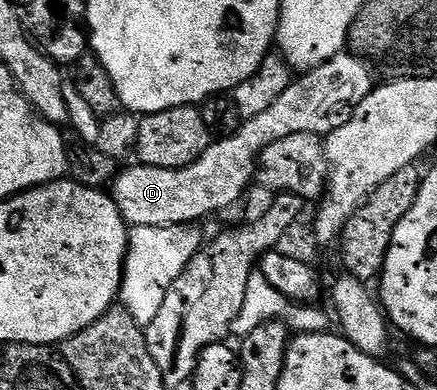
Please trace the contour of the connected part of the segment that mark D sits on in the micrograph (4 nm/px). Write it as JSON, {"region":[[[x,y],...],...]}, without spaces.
{"region":[[[340,53],[334,55],[329,61],[325,61],[320,67],[312,67],[306,72],[303,80],[292,82],[291,87],[280,99],[265,113],[246,120],[238,131],[228,134],[220,141],[212,142],[211,148],[188,167],[177,169],[161,169],[146,165],[124,166],[115,176],[109,187],[109,194],[123,212],[128,224],[136,227],[181,227],[195,225],[206,215],[214,211],[223,211],[231,207],[247,191],[251,178],[256,178],[257,164],[260,162],[262,153],[267,147],[277,141],[281,141],[290,135],[306,135],[308,133],[320,137],[330,136],[332,131],[341,129],[355,115],[355,110],[369,97],[377,86],[377,80],[371,76],[371,67],[366,58],[354,53]]]}

